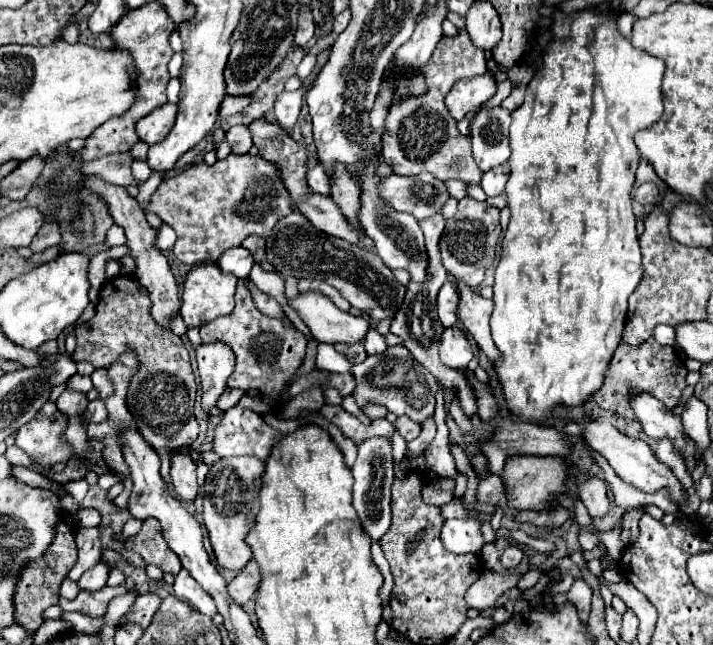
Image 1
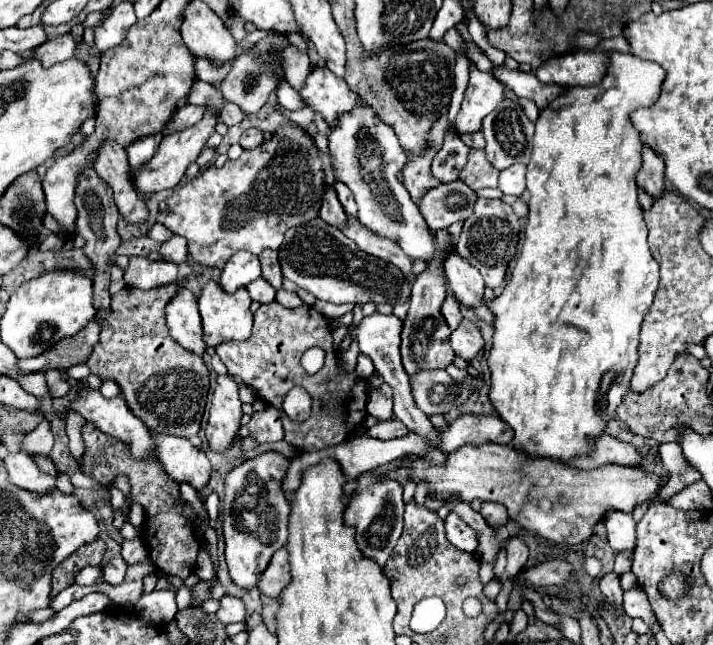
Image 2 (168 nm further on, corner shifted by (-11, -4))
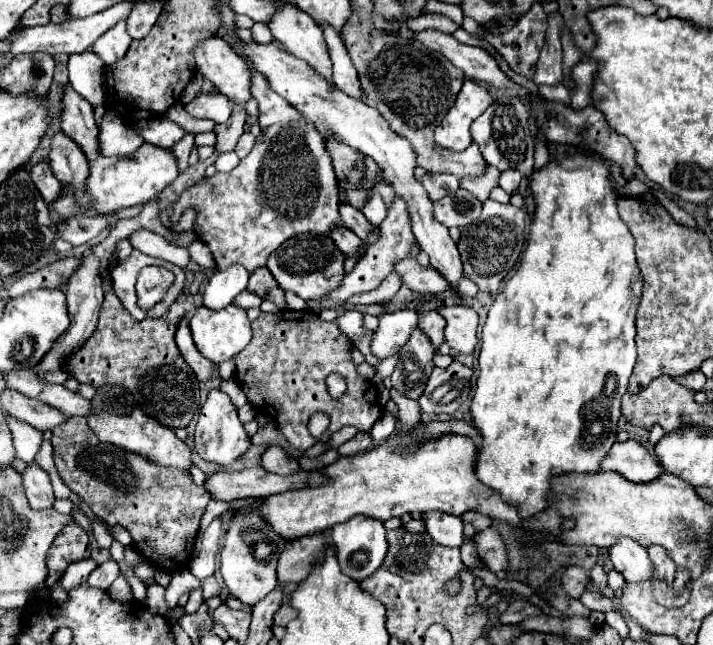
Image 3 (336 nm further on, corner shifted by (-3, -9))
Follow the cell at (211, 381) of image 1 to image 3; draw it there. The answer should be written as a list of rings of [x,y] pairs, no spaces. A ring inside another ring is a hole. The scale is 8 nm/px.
[[[213,389],[201,409],[199,423],[195,427],[195,451],[201,459],[213,461],[217,465],[229,465],[249,449],[249,437],[243,429],[243,423],[237,419],[237,407],[231,403],[229,395]]]

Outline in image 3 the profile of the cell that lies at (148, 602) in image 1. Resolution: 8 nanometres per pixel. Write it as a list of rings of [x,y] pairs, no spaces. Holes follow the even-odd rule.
[[[188,569],[175,573],[165,592],[168,607],[178,606],[179,599],[183,594],[196,590],[200,585],[200,581]]]

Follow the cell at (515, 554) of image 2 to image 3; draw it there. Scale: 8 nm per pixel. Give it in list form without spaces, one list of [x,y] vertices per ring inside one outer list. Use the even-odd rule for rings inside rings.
[[[489,527],[487,531],[481,531],[475,537],[477,543],[477,553],[479,557],[485,561],[487,569],[493,573],[501,573],[507,569],[509,559],[507,559],[507,547],[499,535],[497,529]]]

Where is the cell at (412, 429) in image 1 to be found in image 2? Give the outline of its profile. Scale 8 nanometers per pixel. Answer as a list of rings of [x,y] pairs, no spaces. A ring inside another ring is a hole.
[[[387,420],[387,422],[377,422],[375,426],[371,426],[367,430],[367,434],[371,434],[373,438],[379,438],[379,440],[389,440],[389,438],[401,438],[403,434],[407,432],[407,428],[397,420]]]

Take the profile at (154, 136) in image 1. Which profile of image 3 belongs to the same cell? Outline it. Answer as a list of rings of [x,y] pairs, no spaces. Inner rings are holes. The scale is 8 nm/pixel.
[[[197,95],[191,103],[185,105],[187,113],[195,119],[213,119],[215,123],[225,123],[231,115],[231,103],[229,99],[223,99],[223,95]]]

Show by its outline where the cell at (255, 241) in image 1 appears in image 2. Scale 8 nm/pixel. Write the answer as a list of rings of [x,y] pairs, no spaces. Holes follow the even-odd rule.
[[[265,250],[263,254],[259,254],[259,262],[261,262],[261,276],[275,288],[281,290],[283,284],[283,274],[281,274],[281,266],[277,260],[277,252],[273,250]]]

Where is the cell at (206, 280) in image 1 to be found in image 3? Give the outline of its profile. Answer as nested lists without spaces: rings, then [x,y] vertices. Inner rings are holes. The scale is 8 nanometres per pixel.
[[[231,303],[231,305],[227,305],[225,309],[219,309],[219,311],[211,311],[211,309],[201,305],[193,313],[189,327],[193,331],[193,341],[195,341],[197,349],[201,351],[201,355],[205,355],[213,363],[221,363],[225,359],[231,359],[233,355],[243,351],[247,347],[247,343],[251,341],[249,317],[247,317],[245,309],[235,305],[235,303]]]

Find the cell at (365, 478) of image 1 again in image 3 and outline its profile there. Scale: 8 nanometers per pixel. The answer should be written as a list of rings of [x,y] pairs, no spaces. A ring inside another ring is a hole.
[[[357,515],[347,523],[339,523],[331,529],[331,541],[337,549],[337,559],[341,565],[341,571],[349,575],[355,581],[363,581],[369,577],[381,563],[387,553],[387,539],[385,539],[385,527],[383,521],[371,519],[367,515]]]

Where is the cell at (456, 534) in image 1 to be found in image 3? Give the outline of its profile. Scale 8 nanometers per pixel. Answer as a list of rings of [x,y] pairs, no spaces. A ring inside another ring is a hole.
[[[427,511],[423,513],[429,535],[445,547],[461,547],[463,545],[463,521],[455,515],[447,515],[443,511]]]

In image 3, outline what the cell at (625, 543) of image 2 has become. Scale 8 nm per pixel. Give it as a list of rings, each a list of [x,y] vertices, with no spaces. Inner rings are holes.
[[[619,539],[607,549],[609,559],[615,569],[625,577],[625,581],[645,581],[651,575],[651,561],[647,549],[639,547],[633,539]]]

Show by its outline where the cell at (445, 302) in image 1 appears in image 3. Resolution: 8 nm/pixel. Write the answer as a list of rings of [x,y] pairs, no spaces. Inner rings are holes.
[[[431,309],[431,311],[425,311],[425,313],[419,315],[419,327],[425,331],[425,335],[435,345],[441,345],[445,341],[445,337],[443,337],[445,325],[447,323],[443,323],[443,315],[439,315],[437,309]]]

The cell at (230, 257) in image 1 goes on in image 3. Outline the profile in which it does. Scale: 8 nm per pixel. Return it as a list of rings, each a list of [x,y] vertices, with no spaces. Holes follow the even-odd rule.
[[[231,265],[227,269],[213,271],[203,291],[203,305],[209,309],[227,307],[243,289],[247,289],[247,279],[249,271],[241,265]]]

